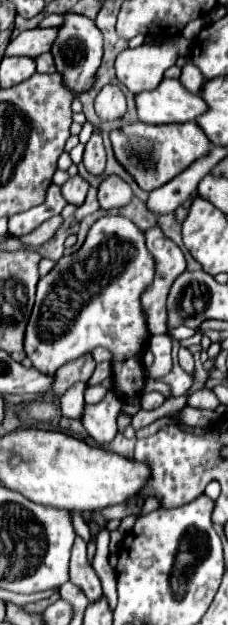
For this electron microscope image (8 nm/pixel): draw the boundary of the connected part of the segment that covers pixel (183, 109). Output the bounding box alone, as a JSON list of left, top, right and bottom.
[136,79,208,123]

